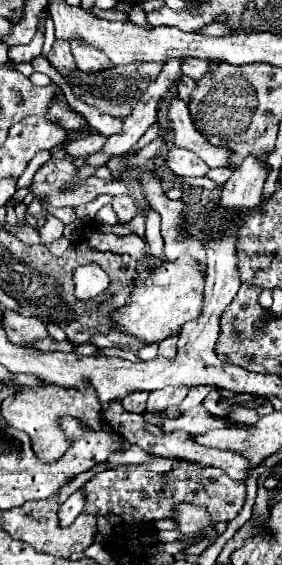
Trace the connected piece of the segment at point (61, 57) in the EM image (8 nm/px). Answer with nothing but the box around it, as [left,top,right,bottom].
[47,40,77,78]

